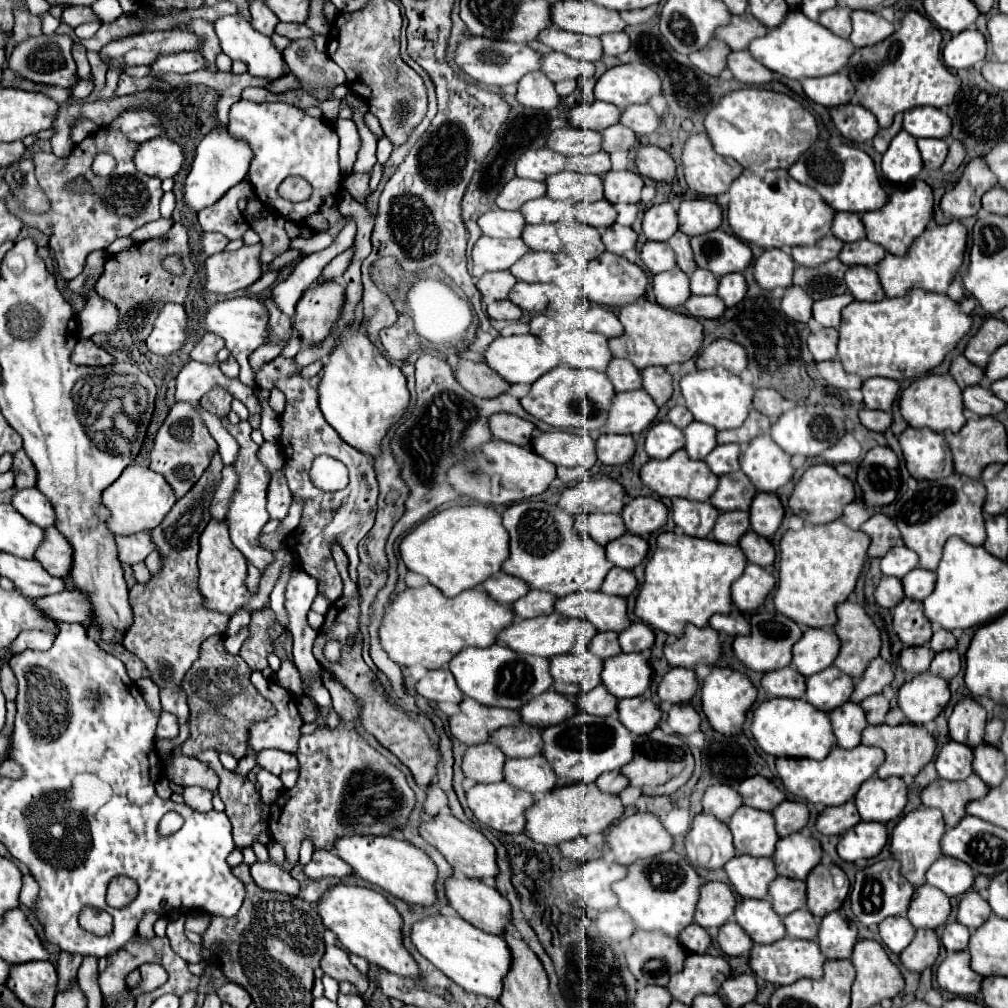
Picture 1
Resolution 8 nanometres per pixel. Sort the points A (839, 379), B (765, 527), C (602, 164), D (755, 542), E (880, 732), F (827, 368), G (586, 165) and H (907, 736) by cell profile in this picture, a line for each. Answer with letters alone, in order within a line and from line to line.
A F
B
C G
D
E H

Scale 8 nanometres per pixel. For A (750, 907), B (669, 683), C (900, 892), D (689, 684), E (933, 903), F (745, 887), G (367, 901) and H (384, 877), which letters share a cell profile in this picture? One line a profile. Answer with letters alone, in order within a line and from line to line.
A
B D
C
E
F
G
H

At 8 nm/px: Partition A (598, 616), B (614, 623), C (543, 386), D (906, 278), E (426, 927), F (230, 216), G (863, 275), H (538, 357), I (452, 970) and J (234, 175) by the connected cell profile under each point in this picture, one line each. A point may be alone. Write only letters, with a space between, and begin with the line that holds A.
A B
C
D
E I
F
G
H
J

